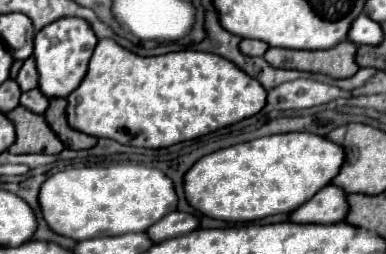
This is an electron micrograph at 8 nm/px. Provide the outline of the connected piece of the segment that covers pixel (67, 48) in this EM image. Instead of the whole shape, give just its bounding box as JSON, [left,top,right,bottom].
[34,17,98,99]

